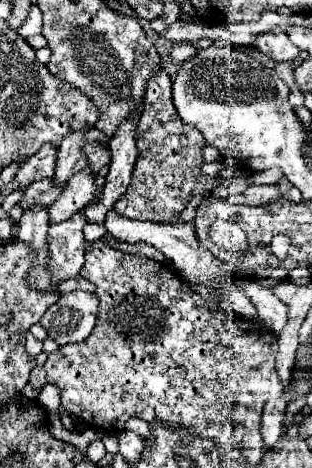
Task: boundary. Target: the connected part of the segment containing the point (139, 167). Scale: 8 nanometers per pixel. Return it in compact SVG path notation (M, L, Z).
M165 70L155 74L147 84L145 110L137 126L135 138L139 158L133 170L133 180L127 192L117 200L115 210L131 220L149 220L159 224L173 224L185 210L187 202L201 194L207 196L219 186L219 178L203 176L201 164L203 148L207 146L205 136L191 124L185 124L173 108L171 78Z

